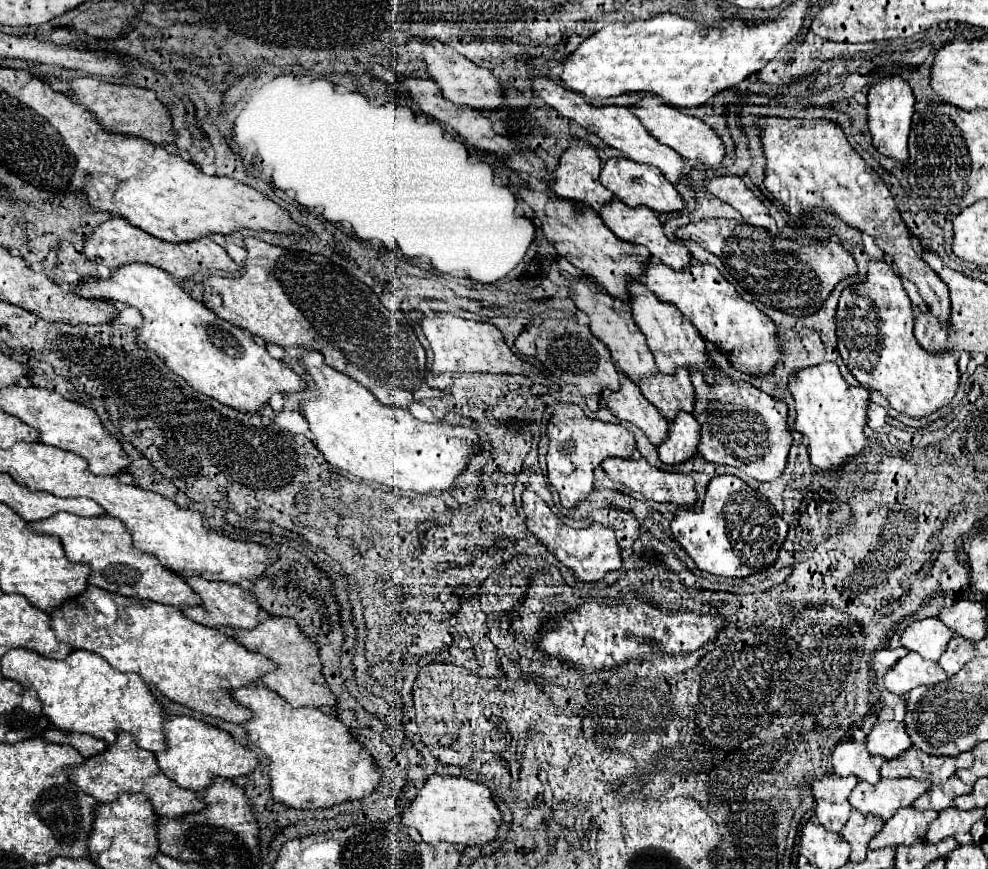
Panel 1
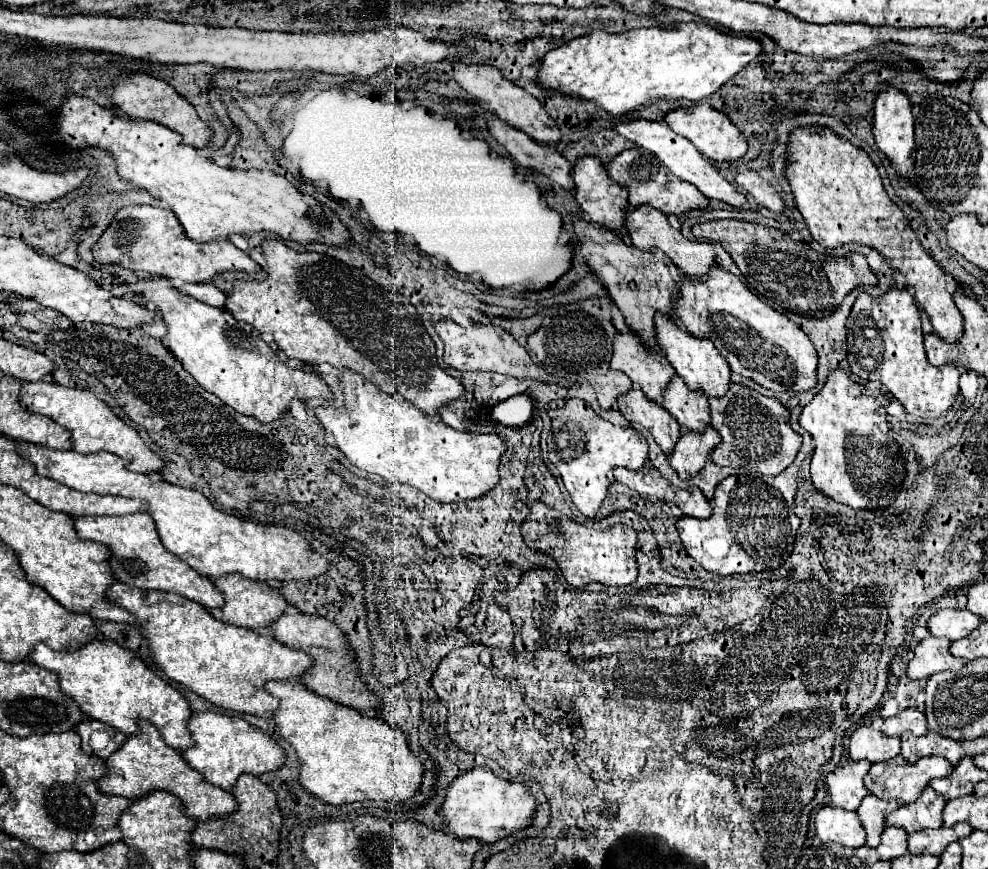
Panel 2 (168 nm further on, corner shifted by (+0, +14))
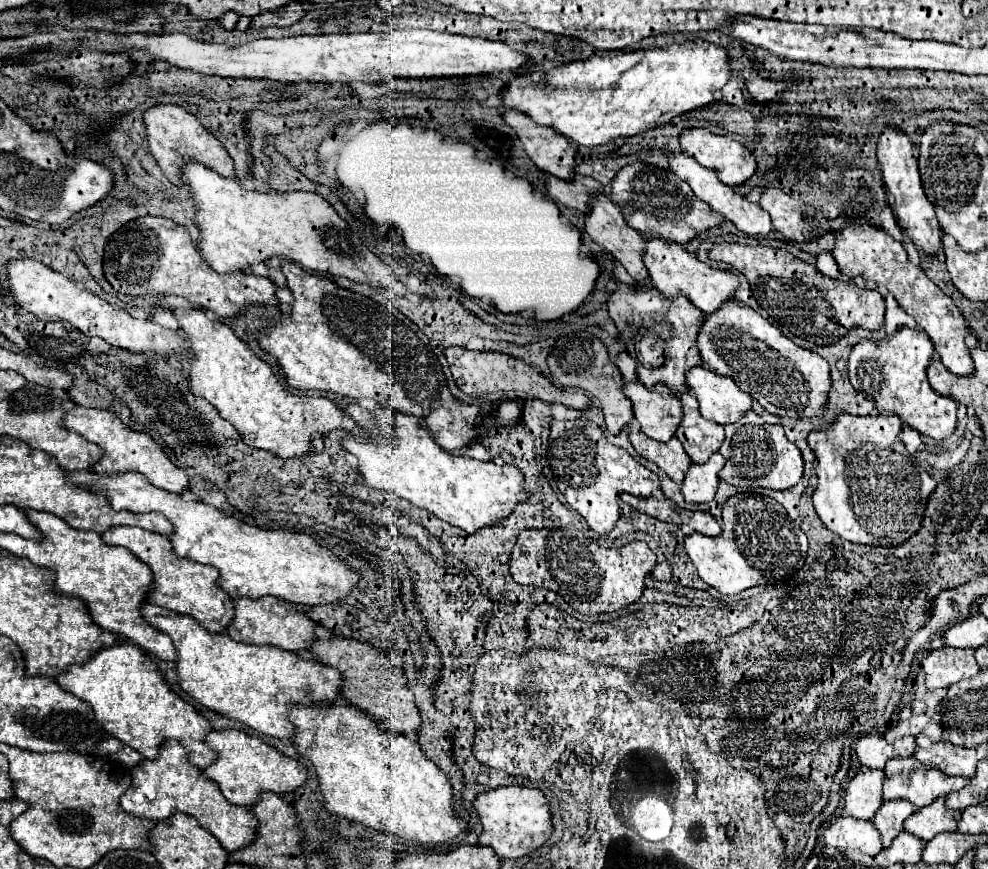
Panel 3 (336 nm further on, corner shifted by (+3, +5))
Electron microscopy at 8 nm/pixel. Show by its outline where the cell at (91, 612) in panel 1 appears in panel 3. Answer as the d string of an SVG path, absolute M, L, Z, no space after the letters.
M140 605L144 619L158 631L170 635L176 649L176 675L182 691L192 695L204 707L246 723L264 735L290 739L294 727L288 721L286 703L304 701L306 705L334 703L338 699L342 675L328 665L302 659L292 651L278 647L256 647L232 641L226 633L210 633L194 617L156 607Z

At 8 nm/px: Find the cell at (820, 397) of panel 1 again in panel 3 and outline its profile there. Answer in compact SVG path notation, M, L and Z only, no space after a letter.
M840 411L836 415L836 421L828 427L814 429L808 433L806 441L810 449L814 451L818 465L816 465L816 477L818 485L812 493L814 509L818 517L828 525L832 533L838 537L852 541L852 543L870 543L870 545L898 545L904 543L906 537L914 535L922 525L924 505L926 497L934 489L934 479L928 473L916 473L916 465L912 455L904 449L898 431L902 427L900 417L896 415L848 415L846 411Z

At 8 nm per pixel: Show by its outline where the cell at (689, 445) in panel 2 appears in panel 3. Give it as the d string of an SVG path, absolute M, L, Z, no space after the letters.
M716 451L704 465L692 463L680 485L680 491L688 503L708 503L718 489L718 471L724 467L726 459Z

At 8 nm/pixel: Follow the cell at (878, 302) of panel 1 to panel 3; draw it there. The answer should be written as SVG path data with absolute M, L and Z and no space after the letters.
M900 327L894 335L882 339L882 345L874 339L860 339L852 347L852 353L848 357L848 375L850 383L858 393L864 393L866 399L874 401L880 413L894 413L898 415L904 423L908 423L912 429L916 429L922 435L928 435L932 439L944 439L950 437L956 429L956 409L958 403L952 397L940 397L928 383L926 379L926 367L932 361L932 341L926 337L924 331L910 329L910 327Z

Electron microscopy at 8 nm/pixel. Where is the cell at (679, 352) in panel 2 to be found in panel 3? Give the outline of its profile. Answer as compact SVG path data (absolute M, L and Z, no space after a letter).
M698 365L688 371L688 389L698 399L700 413L716 423L736 423L738 417L752 407L748 393L742 393L730 377L720 377Z

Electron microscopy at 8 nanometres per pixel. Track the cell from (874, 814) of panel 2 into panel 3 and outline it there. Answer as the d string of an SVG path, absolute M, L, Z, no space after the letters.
M904 799L884 801L884 805L876 813L876 817L872 817L872 823L880 831L880 837L882 837L882 845L884 847L890 847L892 839L902 831L904 819L908 815L912 815L914 811L916 811L916 807L910 801L904 801Z

